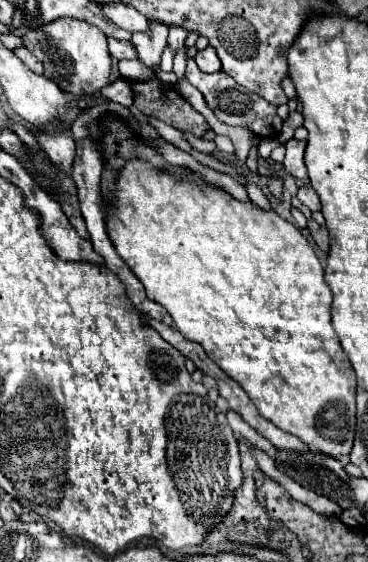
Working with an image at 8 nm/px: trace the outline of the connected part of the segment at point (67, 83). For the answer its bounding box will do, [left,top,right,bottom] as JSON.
[23,18,111,96]

